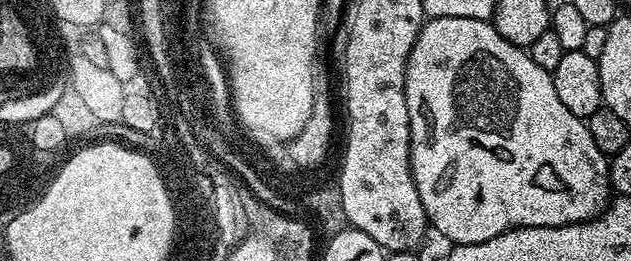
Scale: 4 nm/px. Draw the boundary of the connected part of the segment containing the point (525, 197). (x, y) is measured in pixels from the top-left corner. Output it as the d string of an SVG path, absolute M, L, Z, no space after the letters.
M468 17L427 18L406 62L404 97L408 101L412 177L416 181L416 189L426 210L429 226L433 230L435 227L444 238L451 239L451 244L492 241L492 237L505 231L515 231L517 227L559 227L569 223L584 223L601 215L607 206L612 195L608 159L600 153L600 149L596 149L596 141L592 141L592 133L586 128L586 120L576 117L576 113L572 113L560 101L553 74L540 69L540 65L532 61L529 50L504 41L493 22Z

